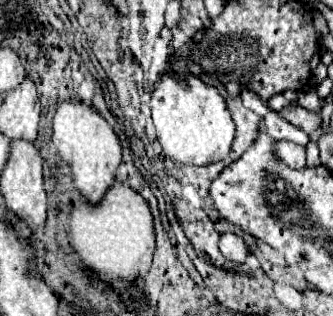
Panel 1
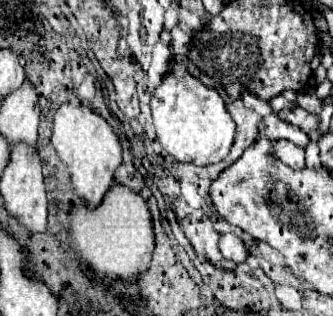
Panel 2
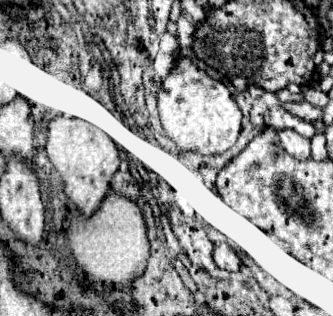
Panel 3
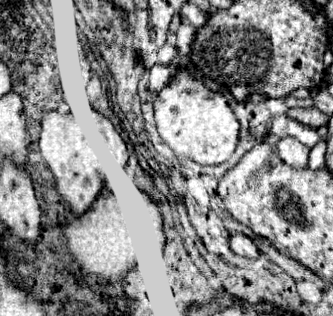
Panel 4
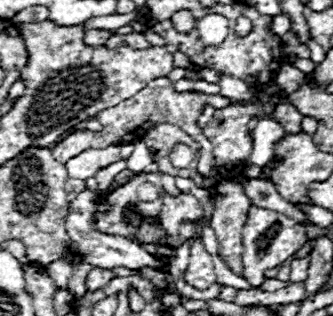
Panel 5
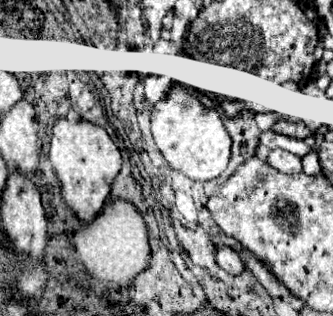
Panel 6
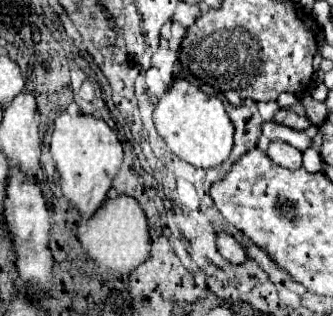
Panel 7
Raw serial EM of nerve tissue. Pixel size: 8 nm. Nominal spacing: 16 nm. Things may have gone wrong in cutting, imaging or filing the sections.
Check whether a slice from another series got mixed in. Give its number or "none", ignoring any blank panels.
5

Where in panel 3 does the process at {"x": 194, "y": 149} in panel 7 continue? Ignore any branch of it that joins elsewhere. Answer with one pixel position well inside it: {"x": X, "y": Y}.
{"x": 199, "y": 112}

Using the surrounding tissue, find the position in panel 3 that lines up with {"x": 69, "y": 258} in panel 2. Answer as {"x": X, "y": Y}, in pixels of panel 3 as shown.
{"x": 64, "y": 266}

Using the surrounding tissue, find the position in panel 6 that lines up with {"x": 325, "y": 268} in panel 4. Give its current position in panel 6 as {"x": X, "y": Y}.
{"x": 305, "y": 288}

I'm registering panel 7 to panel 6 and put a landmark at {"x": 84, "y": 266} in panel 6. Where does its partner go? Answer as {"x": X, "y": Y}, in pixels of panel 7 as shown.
{"x": 86, "y": 254}

